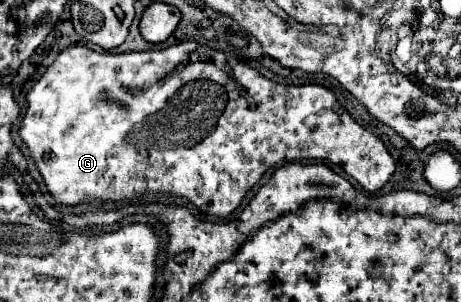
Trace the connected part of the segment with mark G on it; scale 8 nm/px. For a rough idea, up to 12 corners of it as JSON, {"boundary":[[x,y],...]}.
{"boundary":[[193,40],[67,46],[19,136],[61,206],[229,216],[283,160],[395,160],[331,90]]}

